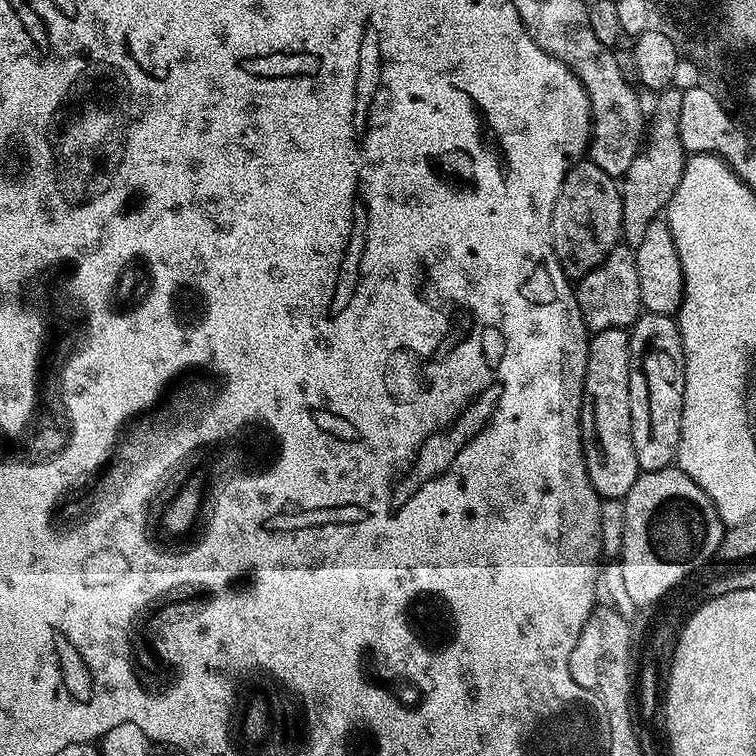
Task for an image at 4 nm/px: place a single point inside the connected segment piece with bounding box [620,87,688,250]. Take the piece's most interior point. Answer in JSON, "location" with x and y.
{"location":[645,189]}

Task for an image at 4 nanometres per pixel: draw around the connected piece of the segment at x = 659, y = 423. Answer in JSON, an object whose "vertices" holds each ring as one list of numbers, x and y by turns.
{"vertices":[[645,311,628,332,628,341,630,342,630,426,634,438,634,458,638,458,641,472,653,472,673,467,678,450,678,438,682,434,682,398,684,397,684,347,680,337,680,325,671,315]]}

